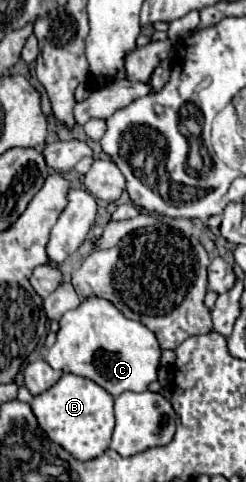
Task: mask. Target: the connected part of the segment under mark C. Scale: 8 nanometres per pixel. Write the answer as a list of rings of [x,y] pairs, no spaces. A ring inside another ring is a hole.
[[[90,297],[82,301],[82,307],[68,311],[60,319],[56,343],[46,351],[44,359],[52,369],[86,377],[104,387],[112,397],[118,397],[124,391],[146,391],[156,381],[160,345],[148,327],[126,319],[110,301]]]

